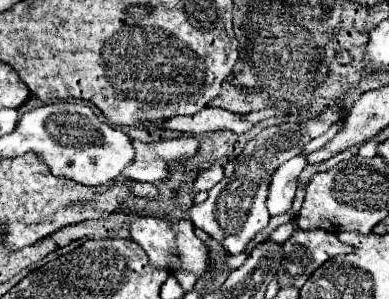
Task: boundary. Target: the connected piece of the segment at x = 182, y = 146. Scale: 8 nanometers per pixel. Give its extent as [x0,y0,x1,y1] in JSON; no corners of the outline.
[123,137,199,183]

